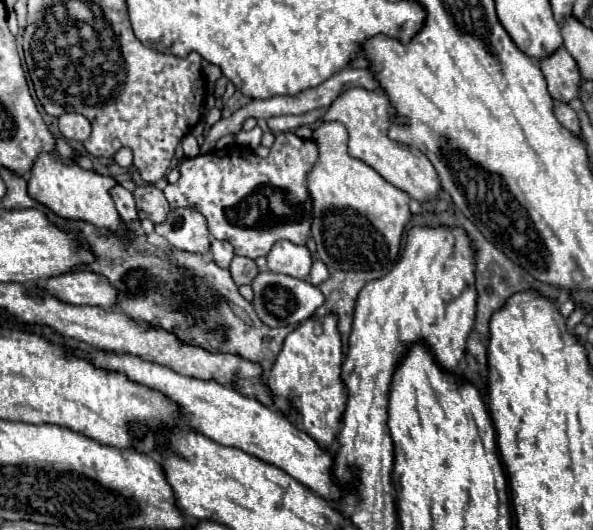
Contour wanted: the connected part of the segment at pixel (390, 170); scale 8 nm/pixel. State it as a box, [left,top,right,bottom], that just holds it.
[322,87,440,201]

